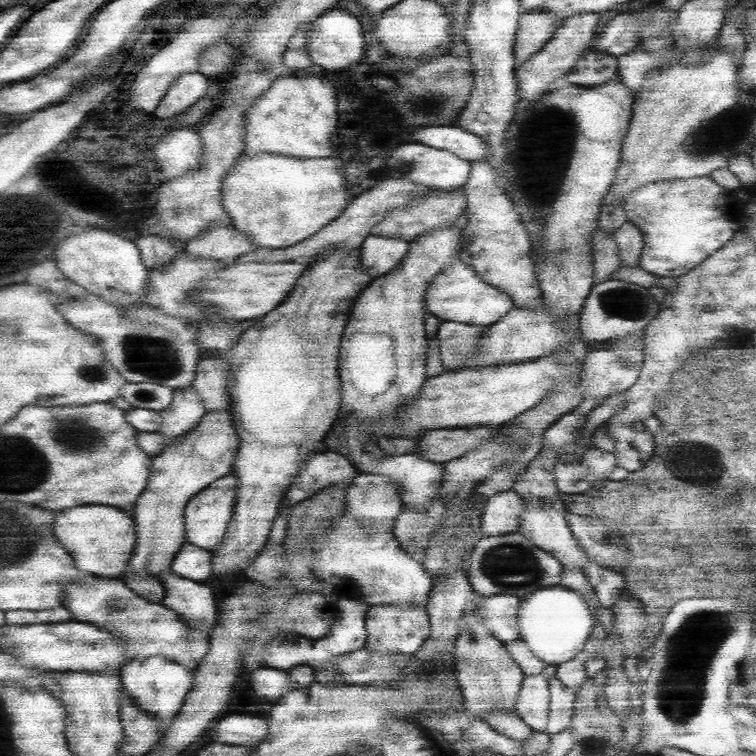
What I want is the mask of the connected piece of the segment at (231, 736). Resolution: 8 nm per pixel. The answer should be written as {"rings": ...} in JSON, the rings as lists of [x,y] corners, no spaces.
{"rings":[[[232,714],[214,726],[216,726],[214,730],[208,730],[212,734],[210,738],[224,744],[256,746],[268,734],[268,720],[246,714]]]}

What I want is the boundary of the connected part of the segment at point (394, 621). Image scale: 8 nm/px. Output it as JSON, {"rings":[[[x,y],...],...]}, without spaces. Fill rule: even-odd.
{"rings":[[[388,604],[388,606],[370,606],[366,616],[366,648],[378,654],[414,654],[430,638],[430,616],[426,616],[424,606],[406,604]]]}

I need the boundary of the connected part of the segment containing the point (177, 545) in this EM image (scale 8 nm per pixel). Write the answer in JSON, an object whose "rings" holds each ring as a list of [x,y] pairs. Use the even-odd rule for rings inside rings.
{"rings":[[[210,412],[200,424],[182,440],[166,446],[150,466],[148,486],[142,498],[134,506],[136,522],[136,548],[126,570],[118,576],[122,582],[130,576],[156,578],[160,572],[170,572],[172,560],[182,550],[184,542],[184,508],[188,502],[214,484],[222,476],[230,476],[234,470],[234,458],[238,456],[240,440],[234,430],[234,418],[230,412]]]}

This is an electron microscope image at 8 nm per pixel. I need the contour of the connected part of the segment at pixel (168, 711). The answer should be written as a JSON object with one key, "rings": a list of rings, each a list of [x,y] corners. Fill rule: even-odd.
{"rings":[[[150,656],[150,660],[130,660],[130,664],[122,668],[122,684],[126,694],[134,700],[138,708],[158,718],[162,726],[172,724],[176,720],[188,694],[194,690],[194,682],[194,670],[178,664],[176,660],[168,660],[166,656]]]}

